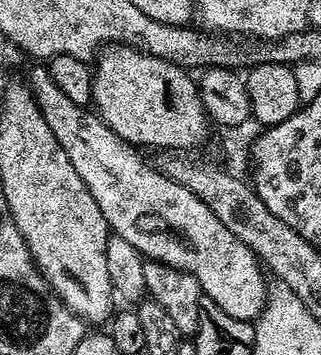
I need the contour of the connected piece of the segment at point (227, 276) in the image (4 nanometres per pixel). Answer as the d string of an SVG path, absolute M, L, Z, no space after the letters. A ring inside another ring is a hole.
M36 64L26 75L26 81L46 124L50 124L50 132L54 132L54 140L62 144L62 152L66 152L66 156L70 156L70 164L74 164L74 172L82 176L82 184L90 188L90 196L94 196L98 208L102 208L109 231L134 244L134 248L138 248L145 259L161 262L194 276L200 285L201 295L214 300L214 304L218 304L218 308L223 308L229 316L243 322L259 318L268 302L269 283L264 282L266 270L255 252L242 244L242 240L238 240L238 236L234 236L234 232L230 232L230 228L226 228L226 224L222 224L222 220L218 220L218 216L214 216L214 212L210 212L210 208L206 208L206 204L202 204L202 200L198 200L190 188L182 188L182 184L167 178L155 165L148 163L147 166L140 155L143 153L115 134L99 114L88 106L74 104L74 100L70 100L70 96L66 96L66 92L62 92L54 80L50 80L47 65Z

